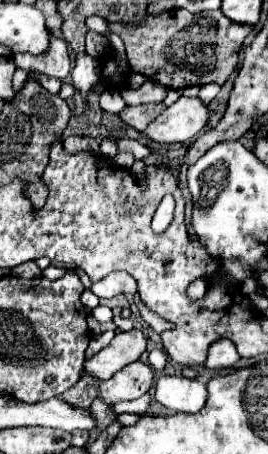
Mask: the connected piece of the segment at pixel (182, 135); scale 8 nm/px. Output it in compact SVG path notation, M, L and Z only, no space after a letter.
M182 96L176 104L168 106L148 128L148 138L156 142L188 142L206 128L212 110L200 98Z

